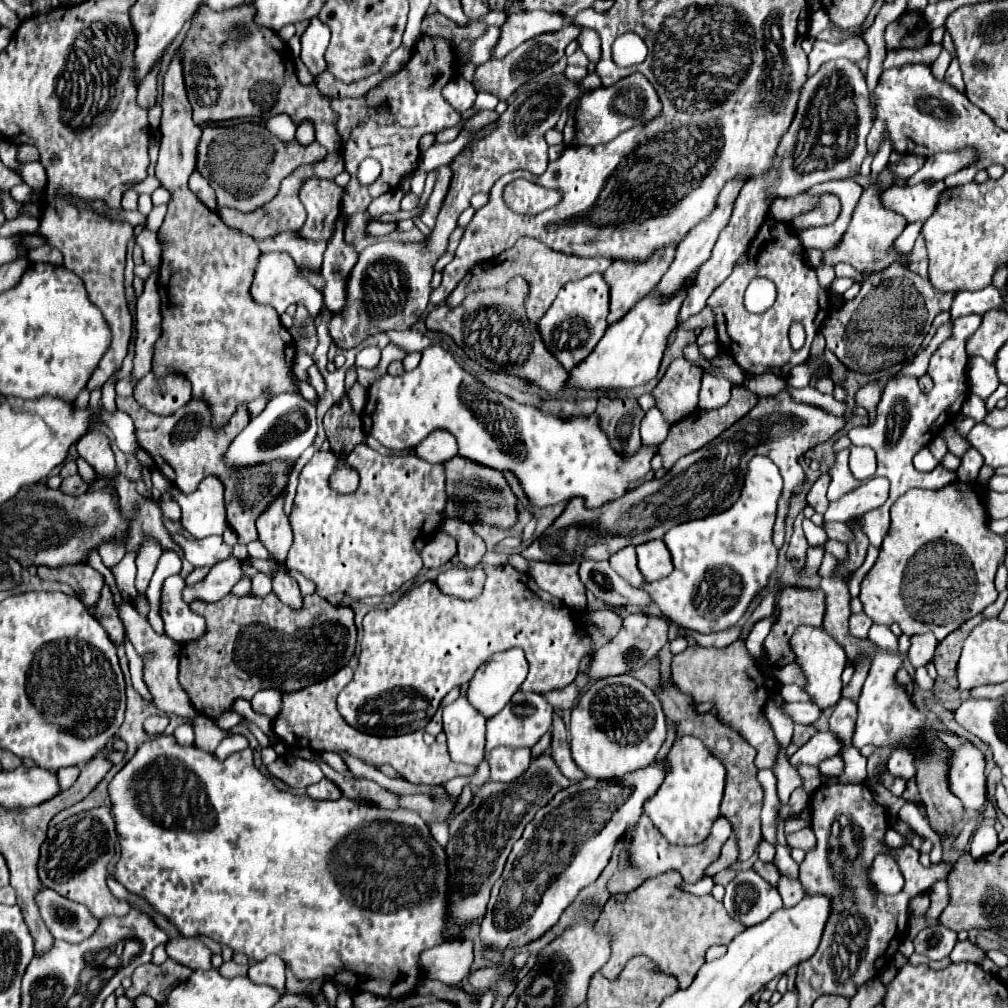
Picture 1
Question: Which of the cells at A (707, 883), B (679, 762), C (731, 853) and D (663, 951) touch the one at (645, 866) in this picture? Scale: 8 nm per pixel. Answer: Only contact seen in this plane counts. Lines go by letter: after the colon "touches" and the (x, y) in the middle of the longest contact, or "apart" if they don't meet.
A: touches (695, 882)
B: touches (668, 840)
C: touches (719, 855)
D: touches (656, 876)

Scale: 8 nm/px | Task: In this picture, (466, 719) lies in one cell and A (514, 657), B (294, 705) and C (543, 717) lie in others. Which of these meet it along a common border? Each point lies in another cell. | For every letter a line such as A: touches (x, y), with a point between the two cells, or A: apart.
A: touches (473, 707)
B: touches (455, 760)
C: touches (484, 735)

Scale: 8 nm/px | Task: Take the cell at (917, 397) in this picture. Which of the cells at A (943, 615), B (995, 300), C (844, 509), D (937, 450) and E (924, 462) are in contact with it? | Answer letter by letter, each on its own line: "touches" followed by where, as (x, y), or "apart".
A: touches (901, 496)
B: touches (967, 314)
C: touches (878, 506)
D: touches (933, 439)
E: touches (915, 467)

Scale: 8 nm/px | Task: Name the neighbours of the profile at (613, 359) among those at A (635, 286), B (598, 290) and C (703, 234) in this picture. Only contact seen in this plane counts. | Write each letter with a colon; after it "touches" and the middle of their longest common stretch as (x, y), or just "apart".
A: touches (631, 308)
B: touches (594, 346)
C: touches (666, 296)

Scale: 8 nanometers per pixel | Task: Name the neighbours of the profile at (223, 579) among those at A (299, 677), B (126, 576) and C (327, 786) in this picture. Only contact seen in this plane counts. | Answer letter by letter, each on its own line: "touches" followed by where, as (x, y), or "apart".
A: touches (210, 601)
B: apart
C: apart

